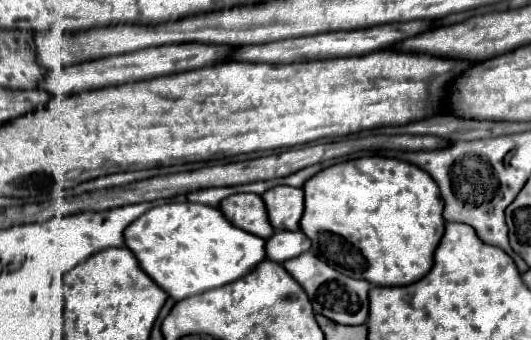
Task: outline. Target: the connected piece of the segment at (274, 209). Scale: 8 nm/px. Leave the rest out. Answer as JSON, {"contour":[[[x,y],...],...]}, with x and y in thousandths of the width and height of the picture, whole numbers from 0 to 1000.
{"contour":[[[516,547],[493,571],[508,659],[520,676],[561,676],[573,624],[573,571],[554,547]]]}

